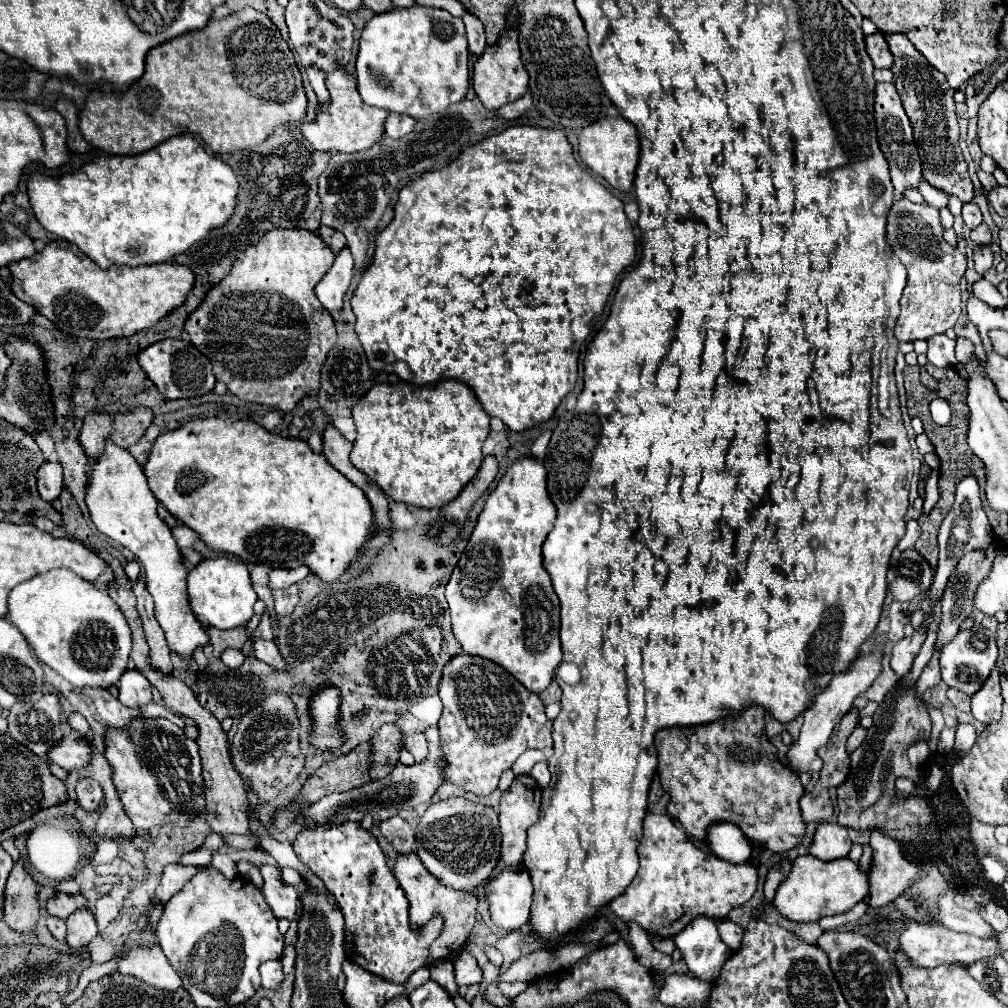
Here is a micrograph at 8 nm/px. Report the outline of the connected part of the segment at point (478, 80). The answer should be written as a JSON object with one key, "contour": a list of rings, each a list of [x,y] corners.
{"contour":[[[509,8],[507,26],[503,28],[499,40],[495,44],[487,44],[485,52],[473,64],[471,84],[477,98],[487,110],[499,110],[501,106],[519,100],[527,92],[529,76],[521,62],[521,52],[519,52],[519,16],[521,16],[519,8]]]}

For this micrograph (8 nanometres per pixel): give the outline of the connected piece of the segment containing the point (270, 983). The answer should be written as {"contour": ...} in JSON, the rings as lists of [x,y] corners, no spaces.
{"contour":[[[269,960],[261,964],[261,978],[263,978],[263,988],[265,990],[277,990],[281,986],[281,982],[285,980],[285,974],[281,970],[281,962],[279,960]]]}

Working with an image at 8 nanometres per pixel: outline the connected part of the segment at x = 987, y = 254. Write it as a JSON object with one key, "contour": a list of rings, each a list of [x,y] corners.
{"contour":[[[977,246],[973,250],[973,262],[975,262],[975,270],[979,274],[987,272],[993,266],[993,250],[989,246]]]}

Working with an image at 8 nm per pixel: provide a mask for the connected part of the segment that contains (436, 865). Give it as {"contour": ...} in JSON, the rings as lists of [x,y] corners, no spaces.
{"contour":[[[465,798],[431,804],[417,824],[417,856],[423,866],[449,888],[477,894],[499,860],[501,834],[497,812]]]}

